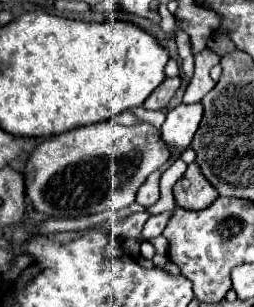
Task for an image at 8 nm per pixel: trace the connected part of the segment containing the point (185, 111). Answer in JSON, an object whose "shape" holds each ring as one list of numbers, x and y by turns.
{"shape":[[179,104,167,112,167,120,161,128,163,140,173,146,189,146,193,134,199,128,199,120,203,116,201,104]]}

